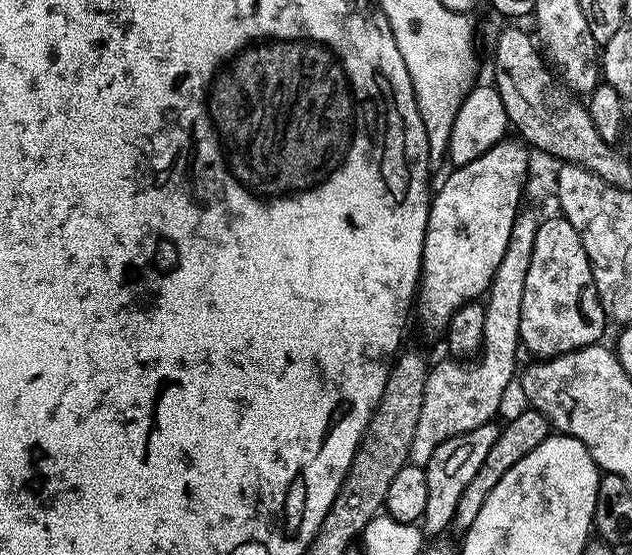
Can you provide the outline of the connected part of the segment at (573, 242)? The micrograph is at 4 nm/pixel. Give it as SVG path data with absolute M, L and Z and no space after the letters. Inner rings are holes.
M543 218L538 224L536 245L532 245L532 265L528 265L528 281L524 281L524 301L520 309L521 346L525 350L527 347L539 360L595 346L608 324L582 239L566 218L557 218Z

